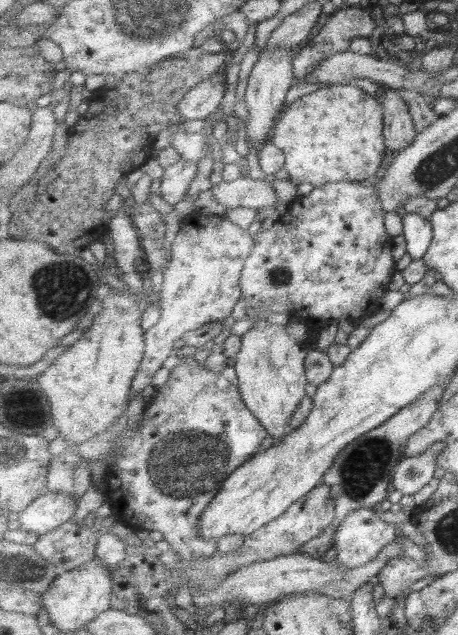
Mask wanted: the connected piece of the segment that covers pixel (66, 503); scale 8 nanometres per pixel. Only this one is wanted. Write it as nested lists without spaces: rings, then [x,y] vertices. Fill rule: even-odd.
[[[46,492],[20,514],[22,529],[43,535],[71,521],[77,513],[77,501],[65,493]]]

